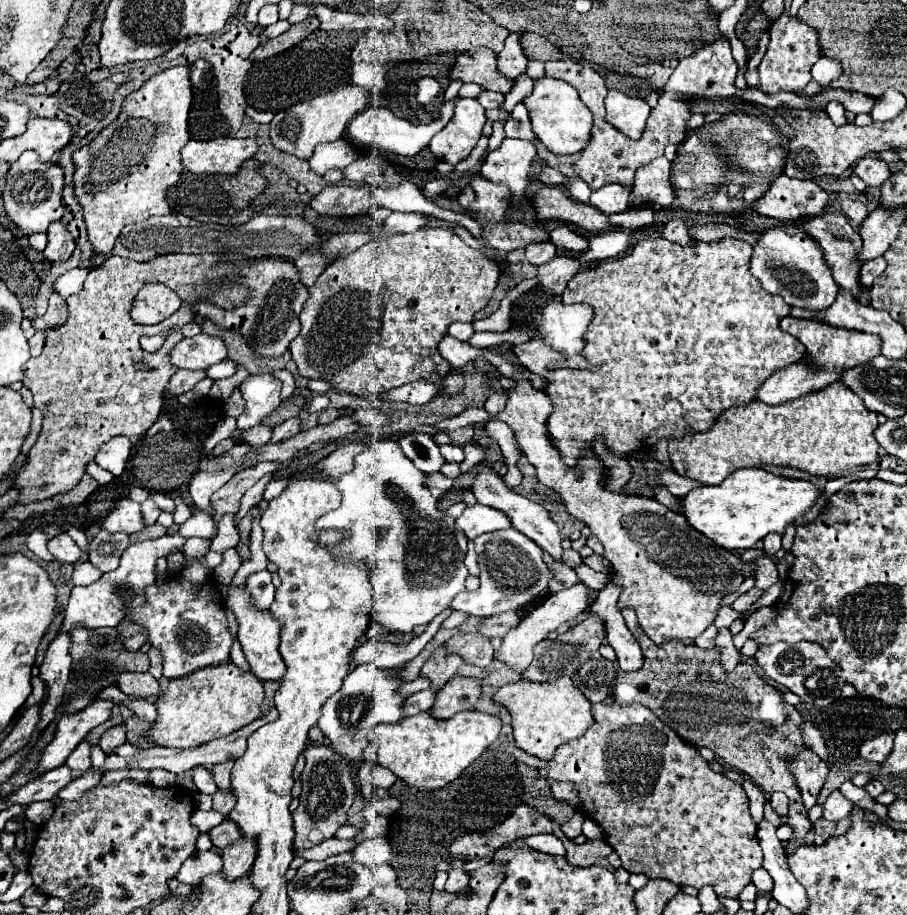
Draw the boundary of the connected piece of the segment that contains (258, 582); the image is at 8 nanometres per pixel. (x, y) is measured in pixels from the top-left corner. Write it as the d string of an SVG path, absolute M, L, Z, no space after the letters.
M264 569L250 575L248 591L256 599L256 603L260 603L260 607L270 607L274 601L274 591L276 591L276 587L272 585L272 573Z

